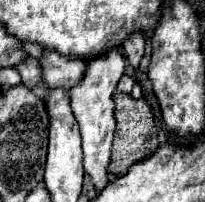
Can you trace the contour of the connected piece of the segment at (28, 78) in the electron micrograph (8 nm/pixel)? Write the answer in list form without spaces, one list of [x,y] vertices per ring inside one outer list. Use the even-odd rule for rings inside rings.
[[[28,56],[28,58],[20,60],[20,62],[16,64],[16,70],[20,72],[24,86],[34,88],[34,86],[38,86],[38,84],[40,84],[42,68],[40,68],[40,64],[38,64],[38,60],[36,60],[36,58],[30,58],[30,56]]]

